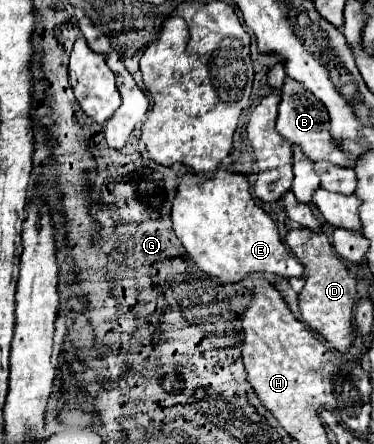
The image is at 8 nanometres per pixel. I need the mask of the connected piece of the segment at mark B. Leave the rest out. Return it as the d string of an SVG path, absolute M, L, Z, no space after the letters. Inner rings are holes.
M285 78L285 84L281 88L281 104L279 104L279 118L277 118L277 132L289 140L291 144L297 144L303 148L305 156L309 156L313 162L327 160L339 166L355 166L355 160L345 158L341 154L341 148L337 142L333 142L329 134L329 114L313 94L309 94L299 82L293 82L293 78Z

